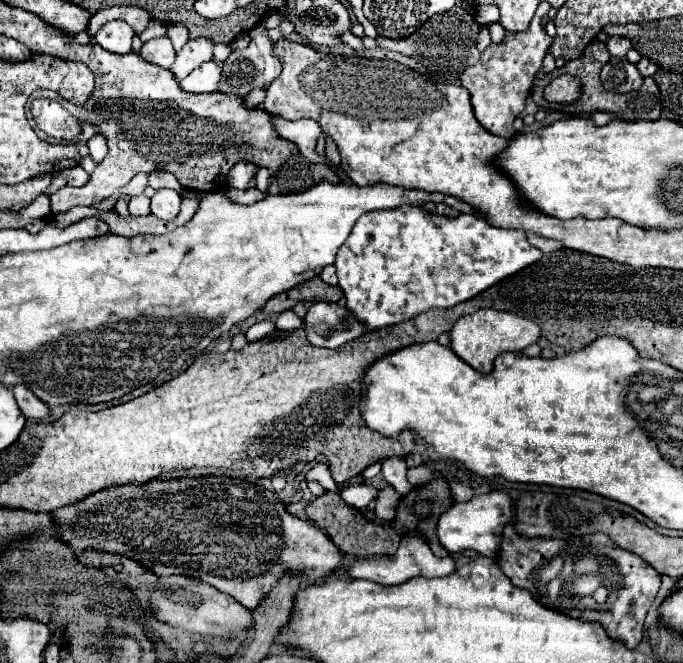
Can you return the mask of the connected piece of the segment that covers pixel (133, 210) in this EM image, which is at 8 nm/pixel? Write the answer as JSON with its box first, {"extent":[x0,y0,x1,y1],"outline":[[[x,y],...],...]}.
{"extent":[128,194,150,216],"outline":[[[144,194],[130,198],[128,212],[130,212],[130,216],[148,216],[150,214],[150,198]]]}

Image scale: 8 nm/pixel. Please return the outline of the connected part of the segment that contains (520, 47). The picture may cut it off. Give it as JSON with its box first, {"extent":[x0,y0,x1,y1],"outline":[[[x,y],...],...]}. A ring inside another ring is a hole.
{"extent":[460,4,552,138],"outline":[[[540,4],[538,14],[534,16],[526,32],[508,32],[504,44],[490,44],[476,66],[466,68],[460,74],[460,84],[470,92],[470,102],[474,108],[476,120],[490,132],[502,138],[512,138],[516,134],[512,122],[524,110],[524,102],[530,96],[532,80],[542,68],[546,50],[552,44],[552,38],[542,28],[542,16],[546,16],[550,4]]]}

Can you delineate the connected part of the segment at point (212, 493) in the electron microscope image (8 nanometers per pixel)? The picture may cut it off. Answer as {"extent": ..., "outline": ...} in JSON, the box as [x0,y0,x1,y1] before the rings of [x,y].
{"extent":[50,476,342,610],"outline":[[[230,476],[152,478],[140,486],[108,486],[74,504],[54,510],[50,516],[56,522],[58,540],[68,544],[76,556],[92,548],[132,558],[156,576],[192,576],[208,582],[224,594],[230,594],[248,610],[258,606],[260,598],[264,598],[284,570],[300,570],[300,574],[316,580],[330,574],[342,562],[342,554],[334,542],[310,522],[292,516],[270,488]]]}

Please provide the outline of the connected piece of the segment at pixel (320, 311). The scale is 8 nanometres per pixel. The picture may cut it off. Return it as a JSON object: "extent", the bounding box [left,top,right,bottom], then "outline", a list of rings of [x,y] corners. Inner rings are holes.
{"extent":[304,302,366,348],"outline":[[[316,302],[306,312],[304,328],[312,346],[338,348],[366,332],[364,326],[354,320],[356,318],[352,318],[352,314],[340,304]]]}

